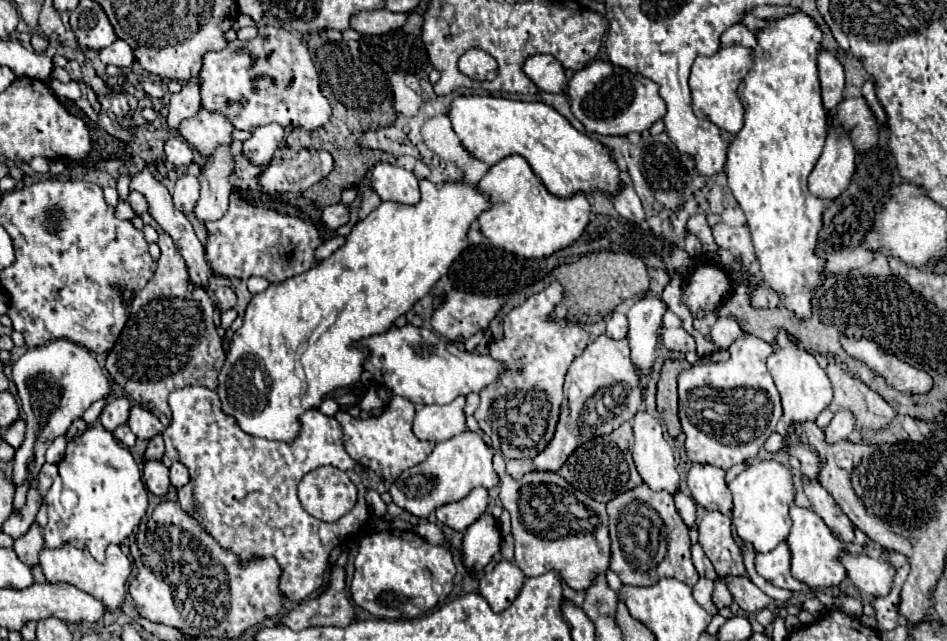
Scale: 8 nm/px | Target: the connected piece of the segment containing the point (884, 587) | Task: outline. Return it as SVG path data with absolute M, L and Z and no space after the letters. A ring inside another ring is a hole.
M844 556L842 564L848 572L848 580L858 590L872 596L886 596L890 592L896 570L886 560L874 560L868 556Z

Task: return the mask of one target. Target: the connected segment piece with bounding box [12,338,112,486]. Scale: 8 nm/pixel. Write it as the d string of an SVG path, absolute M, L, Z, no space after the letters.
M54 340L50 344L28 350L12 366L12 378L18 388L22 410L26 414L26 440L16 450L12 462L12 484L20 486L38 476L44 464L44 452L56 436L64 436L68 426L84 414L90 404L112 392L108 378L96 358L72 340Z

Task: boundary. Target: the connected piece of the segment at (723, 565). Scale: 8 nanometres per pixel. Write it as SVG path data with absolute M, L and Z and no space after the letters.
M706 512L698 524L700 544L706 556L712 560L718 576L744 576L744 556L734 542L732 522L722 512Z

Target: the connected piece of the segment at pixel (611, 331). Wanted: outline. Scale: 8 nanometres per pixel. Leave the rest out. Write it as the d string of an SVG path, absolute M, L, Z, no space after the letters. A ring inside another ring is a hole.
M614 312L610 318L608 318L608 326L606 326L606 334L614 340L622 340L626 338L628 334L628 320L624 314L620 312Z

